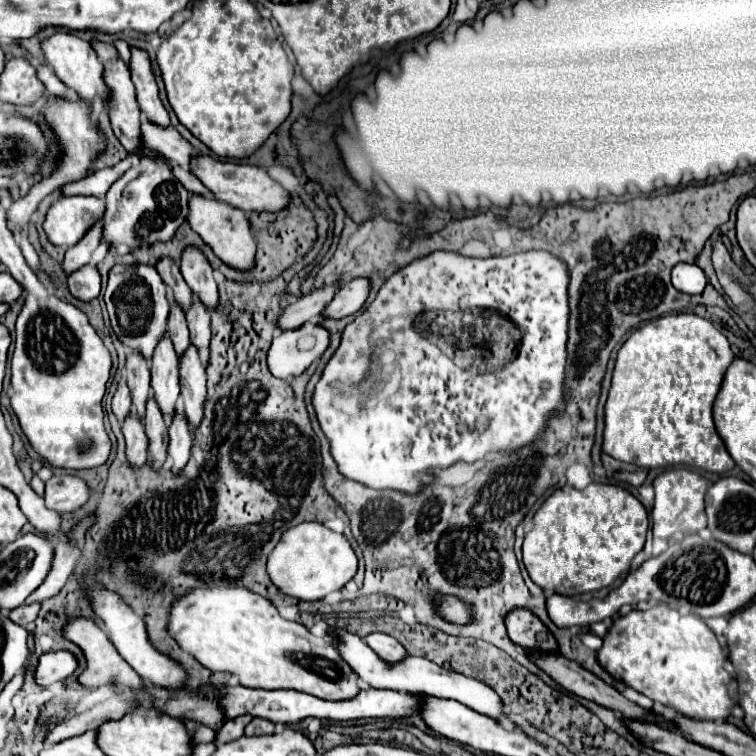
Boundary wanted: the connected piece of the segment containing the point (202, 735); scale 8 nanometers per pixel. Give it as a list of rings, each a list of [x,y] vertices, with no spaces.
[[[200,725],[197,730],[193,733],[192,742],[193,745],[197,745],[199,743],[208,743],[212,742],[215,738],[215,732],[211,728]]]

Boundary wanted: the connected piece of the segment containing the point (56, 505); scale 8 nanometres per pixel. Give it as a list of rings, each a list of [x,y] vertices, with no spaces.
[[[52,476],[46,482],[44,502],[60,514],[78,510],[88,500],[88,486],[78,476]]]

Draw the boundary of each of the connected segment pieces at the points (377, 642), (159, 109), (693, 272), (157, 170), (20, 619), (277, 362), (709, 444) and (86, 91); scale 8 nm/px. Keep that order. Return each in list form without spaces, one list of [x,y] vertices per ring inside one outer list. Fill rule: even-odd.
[[[374,632],[374,634],[368,634],[364,638],[364,642],[380,656],[380,660],[384,660],[386,664],[398,664],[402,662],[404,658],[408,658],[408,652],[406,648],[392,636],[388,634],[380,634],[380,632]]]
[[[132,46],[130,54],[132,54],[130,56],[130,72],[132,72],[132,82],[136,86],[136,98],[138,98],[142,114],[150,122],[158,122],[160,126],[168,126],[170,118],[168,118],[168,112],[158,96],[158,86],[156,86],[156,78],[152,72],[148,52]]]
[[[676,264],[672,270],[672,284],[684,294],[702,294],[708,278],[696,264]]]
[[[156,154],[152,158],[140,156],[138,162],[118,178],[106,194],[104,214],[104,240],[110,244],[122,244],[136,248],[140,244],[152,244],[156,240],[170,240],[176,228],[186,220],[188,214],[188,190],[176,180],[172,164]]]
[[[22,604],[22,606],[14,608],[8,616],[10,616],[16,624],[26,626],[26,624],[30,624],[30,622],[34,622],[34,620],[36,620],[38,610],[40,610],[40,604]]]
[[[306,322],[296,330],[280,332],[268,350],[268,370],[276,378],[300,376],[328,346],[328,332],[320,324]]]
[[[668,314],[638,328],[624,342],[616,358],[612,388],[606,400],[606,428],[602,450],[616,460],[642,468],[684,464],[716,474],[730,472],[736,464],[714,428],[712,408],[724,382],[724,374],[732,362],[734,352],[726,336],[718,332],[710,320],[704,320],[696,314]]]
[[[58,30],[58,32],[54,32],[50,38],[42,40],[40,46],[42,46],[44,58],[46,58],[46,62],[52,66],[54,74],[56,74],[68,88],[76,90],[76,94],[78,94],[82,100],[90,102],[96,94],[98,94],[102,100],[106,100],[108,88],[106,88],[104,82],[102,82],[102,64],[100,64],[100,60],[98,60],[96,52],[92,50],[92,46],[90,46],[86,40],[78,38],[78,36],[72,34],[72,32]]]

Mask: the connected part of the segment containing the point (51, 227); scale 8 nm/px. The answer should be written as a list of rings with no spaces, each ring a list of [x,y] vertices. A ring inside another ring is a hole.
[[[62,196],[46,212],[44,232],[54,246],[74,246],[104,214],[104,202],[94,196]]]

